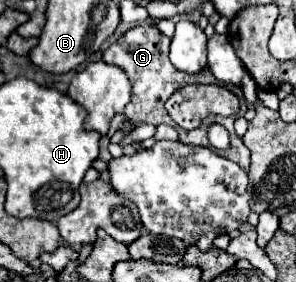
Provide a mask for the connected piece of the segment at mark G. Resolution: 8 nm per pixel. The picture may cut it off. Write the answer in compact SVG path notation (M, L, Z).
M144 23L144 25L138 25L134 29L128 29L118 41L114 41L106 51L104 51L104 61L106 63L112 63L112 65L118 65L126 71L130 83L132 83L132 99L130 103L126 105L124 109L124 115L126 115L126 121L130 123L130 127L136 127L138 123L152 123L152 125L160 125L160 123L166 123L166 125L172 125L178 129L180 133L180 141L182 143L190 143L190 145L200 145L200 147L212 147L210 141L208 141L208 129L206 127L200 127L196 131L184 131L180 129L172 119L170 115L166 113L164 109L164 103L168 101L168 97L184 87L184 85L190 85L190 83L216 83L216 85L224 85L220 83L218 79L214 79L214 75L210 73L210 69L202 69L198 73L186 73L186 71L180 71L176 69L170 59L168 59L168 45L170 45L170 39L166 35L162 35L154 23Z

